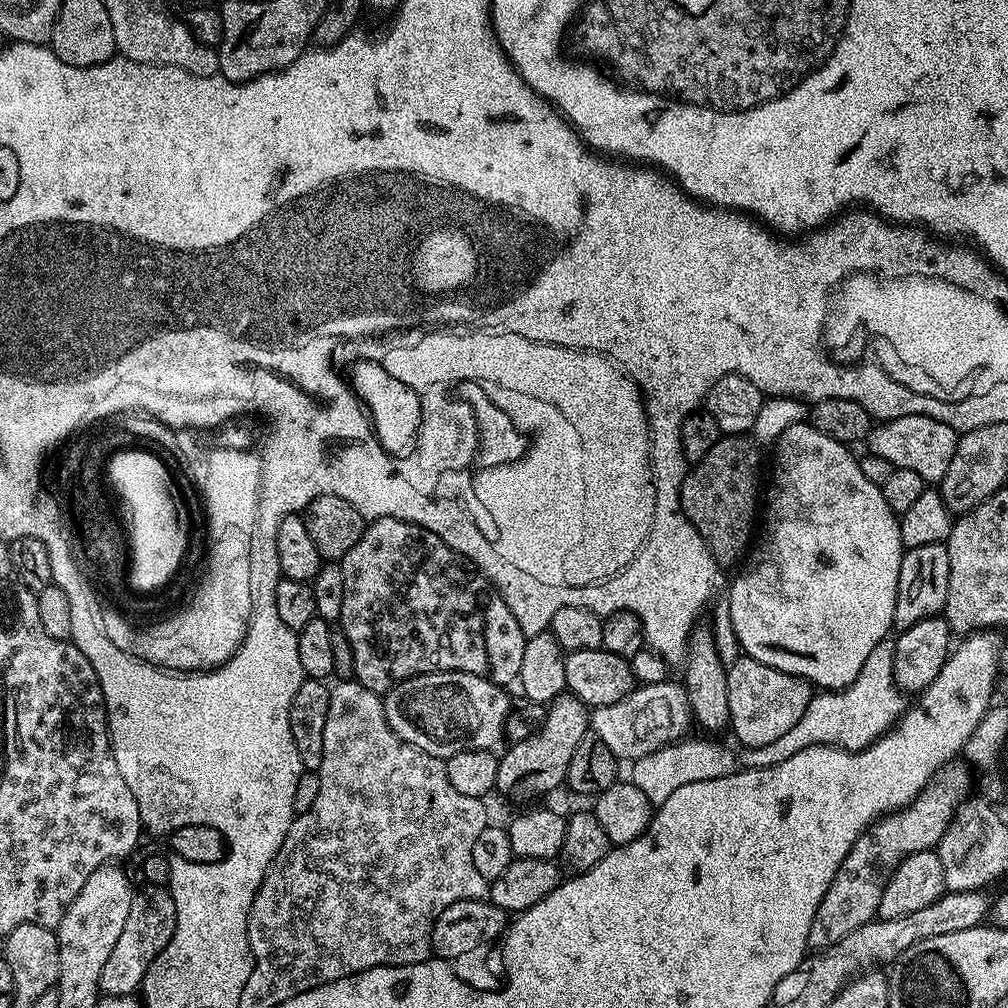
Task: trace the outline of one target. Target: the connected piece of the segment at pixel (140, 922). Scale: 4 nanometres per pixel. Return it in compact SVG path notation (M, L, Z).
M144 886L144 889L133 891L129 913L126 914L126 926L122 926L122 935L114 942L114 950L110 950L110 958L106 966L102 966L100 991L105 997L131 997L144 983L146 970L154 962L154 958L170 942L176 925L176 911L172 901L172 893L164 886Z

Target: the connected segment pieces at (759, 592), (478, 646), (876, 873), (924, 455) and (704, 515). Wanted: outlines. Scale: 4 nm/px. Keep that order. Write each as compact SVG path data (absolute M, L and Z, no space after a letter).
M801 422L789 426L786 431L779 436L779 439L775 441L774 448L776 448L776 469L772 472L772 484L776 489L772 492L772 497L767 497L766 504L769 504L768 508L768 521L765 522L764 528L764 541L760 544L760 549L756 553L753 551L752 565L737 578L732 584L732 589L728 592L728 608L726 608L726 615L730 618L732 623L732 629L736 635L736 643L742 649L743 655L754 658L758 662L762 662L766 666L770 666L774 670L782 670L786 674L791 676L799 676L801 680L807 682L809 685L817 686L824 690L843 690L848 687L849 684L853 684L858 678L858 674L866 666L866 658L870 658L870 650L874 650L874 646L878 646L878 642L889 639L890 633L894 628L894 606L896 605L896 595L898 594L898 570L900 569L900 563L905 554L905 546L900 540L900 521L897 513L890 510L890 506L886 506L886 498L882 498L882 490L878 484L870 482L870 478L866 478L866 474L862 474L860 469L859 459L854 455L852 457L853 449L847 444L843 444L841 440L835 440L833 436L828 436L820 427L817 427L811 422Z
M382 518L371 521L364 529L360 545L344 556L342 567L344 569L344 598L338 624L339 627L344 627L342 635L348 640L350 650L353 651L355 679L359 680L362 686L366 686L366 690L377 694L387 694L393 691L394 686L399 686L418 676L425 676L427 672L469 672L475 676L485 676L487 680L492 680L501 686L508 686L511 680L513 683L519 677L526 637L522 626L518 624L518 618L514 618L514 614L510 612L510 606L506 606L506 602L496 591L495 586L465 556L458 555L453 548L446 546L446 542L438 538L438 534L405 520Z
M915 815L894 820L882 818L867 828L854 842L850 854L846 854L842 866L838 866L838 874L834 874L834 882L830 882L814 914L808 935L809 949L833 948L835 944L842 942L842 938L846 938L846 934L858 930L858 926L877 919L882 890L892 871L911 852L929 851L937 843L937 839L937 829L921 822Z
M897 416L879 426L870 433L871 451L886 458L893 468L909 468L914 474L922 474L926 482L939 482L944 479L946 470L956 453L957 429L934 416Z
M724 434L721 435L721 438L717 444L714 446L710 446L710 450L705 454L705 456L698 461L695 461L689 467L688 472L684 475L684 481L682 482L682 486L680 487L680 505L682 506L682 510L686 514L686 518L691 522L691 524L696 527L698 530L698 534L702 534L702 538L707 542L708 549L712 551L712 557L716 559L717 564L720 565L721 569L728 570L728 568L732 568L736 563L739 562L740 559L745 556L749 551L748 543L752 540L752 527L756 524L756 507L759 504L762 504L762 496L760 500L760 467L763 466L764 460L760 457L760 450L762 450L761 445L753 439L751 435L748 434Z

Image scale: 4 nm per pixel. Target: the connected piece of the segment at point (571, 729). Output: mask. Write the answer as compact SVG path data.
M565 690L547 705L544 725L539 725L530 738L512 744L505 756L499 757L495 791L508 792L512 800L528 800L531 796L547 797L565 783L570 758L578 750L578 742L590 732L590 708L571 692Z

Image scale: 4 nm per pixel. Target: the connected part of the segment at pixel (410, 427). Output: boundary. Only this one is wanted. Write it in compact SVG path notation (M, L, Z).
M375 359L357 360L350 368L349 383L360 376L360 388L354 393L369 413L374 436L383 446L384 451L405 457L407 452L414 450L413 441L417 431L418 395L412 389L405 387L399 380L387 374L381 363Z

